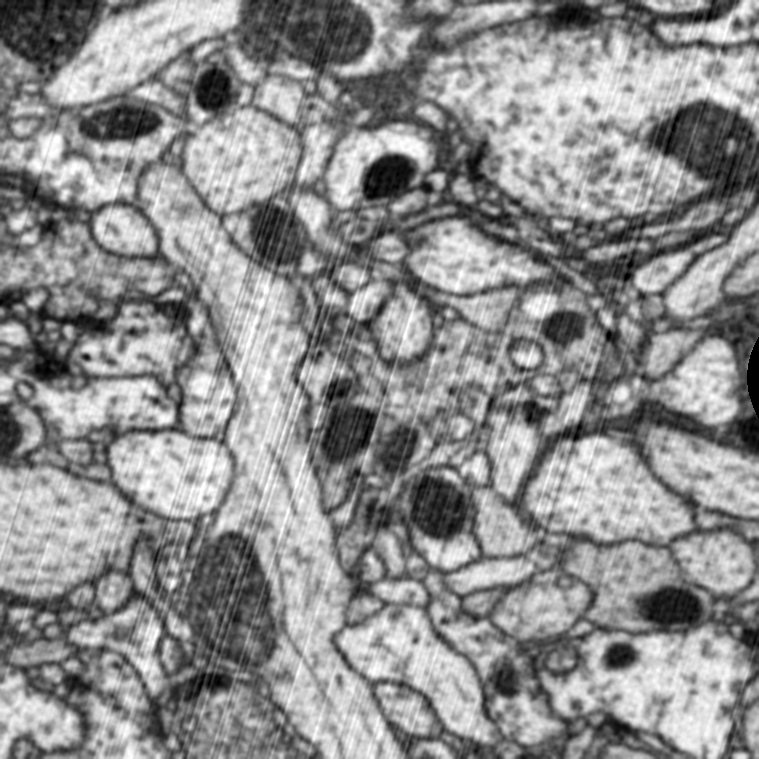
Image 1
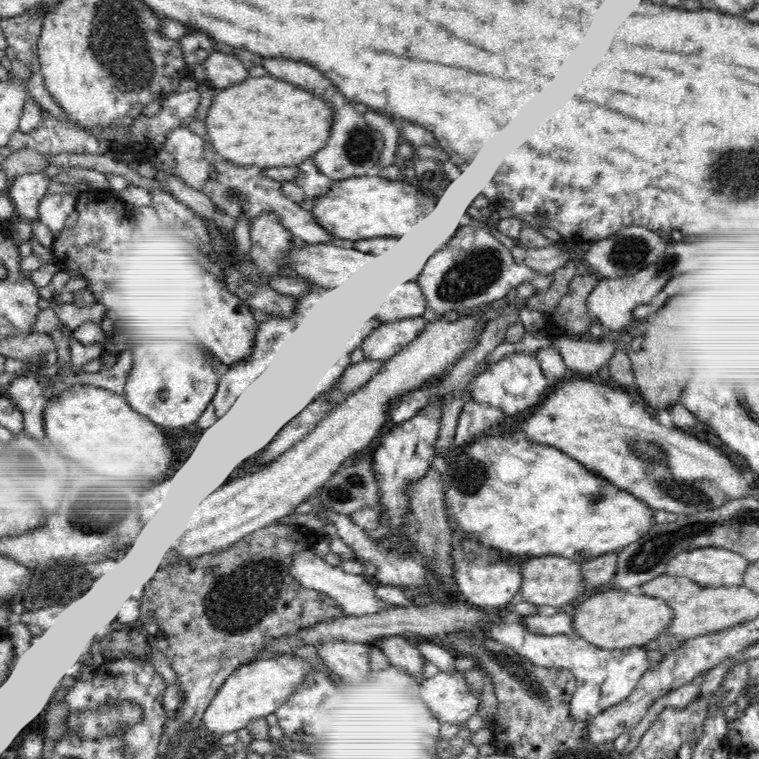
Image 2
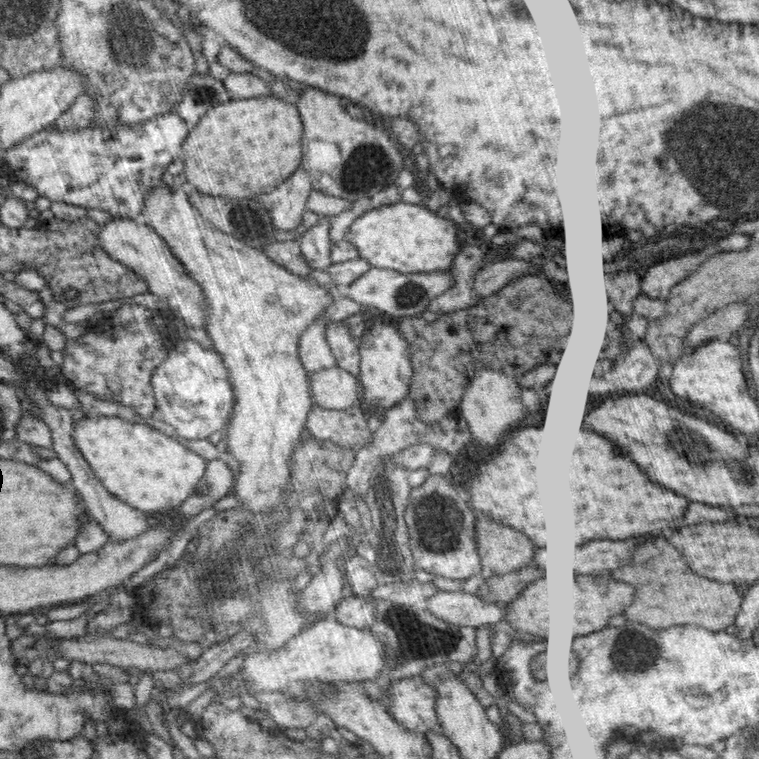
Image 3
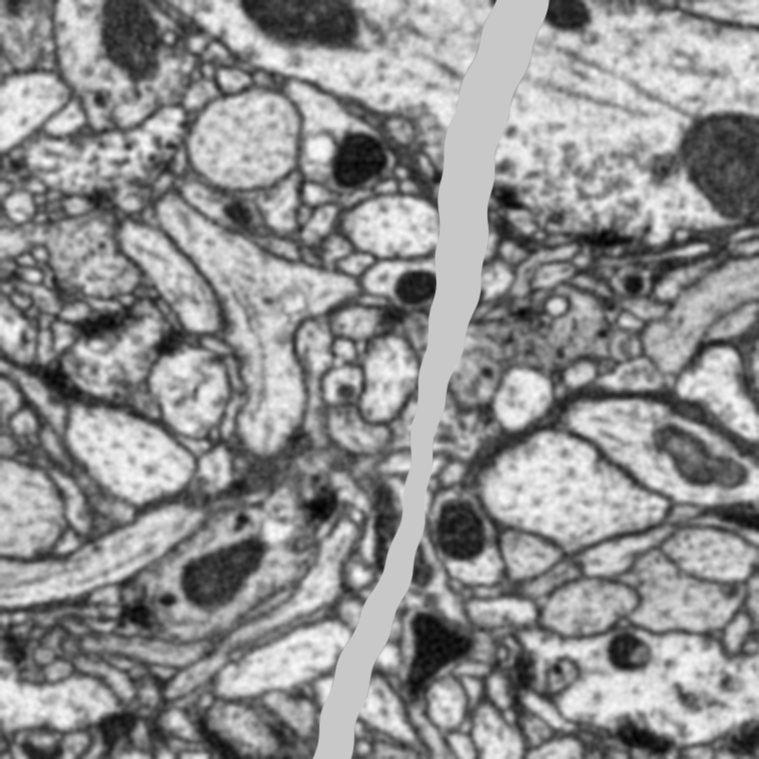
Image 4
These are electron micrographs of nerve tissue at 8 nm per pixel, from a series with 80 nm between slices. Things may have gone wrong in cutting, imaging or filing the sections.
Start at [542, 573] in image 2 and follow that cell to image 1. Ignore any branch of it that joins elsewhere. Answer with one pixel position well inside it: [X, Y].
[502, 534]

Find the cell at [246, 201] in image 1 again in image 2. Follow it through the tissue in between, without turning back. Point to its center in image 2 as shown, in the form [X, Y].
[269, 124]

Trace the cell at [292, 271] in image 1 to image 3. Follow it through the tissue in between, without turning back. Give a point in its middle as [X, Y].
[249, 220]

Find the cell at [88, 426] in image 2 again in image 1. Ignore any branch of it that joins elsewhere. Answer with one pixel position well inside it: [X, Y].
[180, 477]

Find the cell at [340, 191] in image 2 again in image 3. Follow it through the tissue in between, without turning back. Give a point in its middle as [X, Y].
[409, 239]

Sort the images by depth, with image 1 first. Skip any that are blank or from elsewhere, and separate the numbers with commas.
1, 3, 4, 2

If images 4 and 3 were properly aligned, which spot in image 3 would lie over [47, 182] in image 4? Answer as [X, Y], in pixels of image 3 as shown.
[45, 187]

